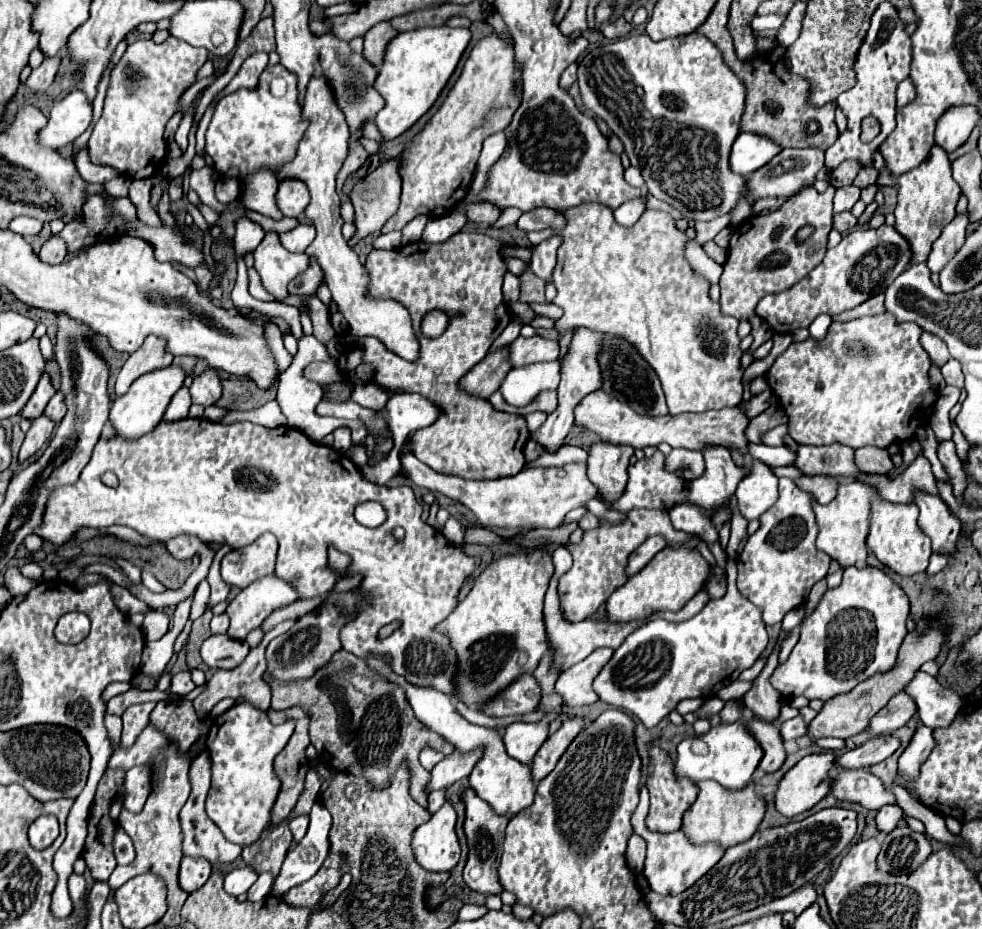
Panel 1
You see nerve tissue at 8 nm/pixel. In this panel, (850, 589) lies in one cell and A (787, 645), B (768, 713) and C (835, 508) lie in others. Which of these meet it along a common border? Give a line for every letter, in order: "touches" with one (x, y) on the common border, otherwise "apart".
A: touches (793, 646)
B: touches (771, 684)
C: touches (856, 567)

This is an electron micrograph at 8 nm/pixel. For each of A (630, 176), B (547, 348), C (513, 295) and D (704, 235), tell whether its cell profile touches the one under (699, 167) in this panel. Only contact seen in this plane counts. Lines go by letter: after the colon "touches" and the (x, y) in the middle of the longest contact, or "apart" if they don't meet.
A: touches (641, 173)
B: apart
C: apart
D: touches (712, 219)

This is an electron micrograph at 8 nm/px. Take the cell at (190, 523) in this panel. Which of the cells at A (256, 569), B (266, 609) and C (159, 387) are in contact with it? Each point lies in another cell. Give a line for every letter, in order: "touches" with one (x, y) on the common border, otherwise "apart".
A: touches (257, 539)
B: touches (290, 582)
C: touches (139, 437)

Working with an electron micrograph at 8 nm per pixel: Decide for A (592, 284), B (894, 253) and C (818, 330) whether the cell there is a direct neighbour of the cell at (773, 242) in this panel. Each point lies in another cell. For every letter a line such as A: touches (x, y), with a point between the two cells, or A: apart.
A: touches (726, 313)
B: touches (790, 285)
C: apart

